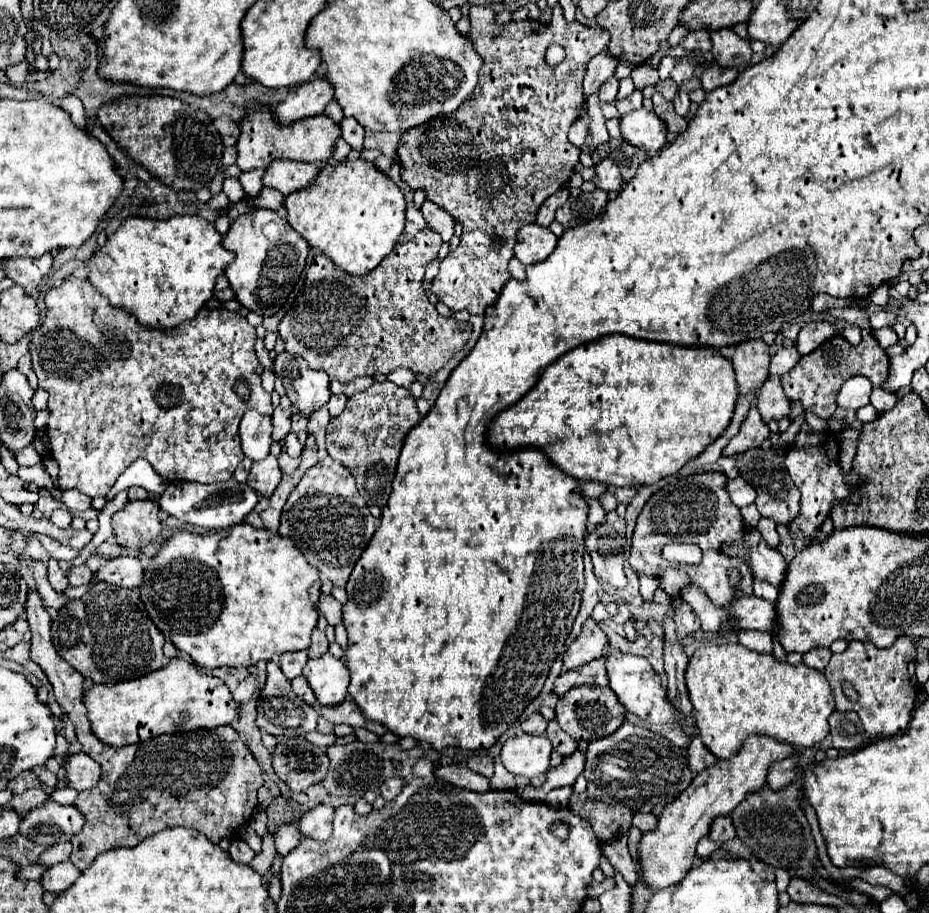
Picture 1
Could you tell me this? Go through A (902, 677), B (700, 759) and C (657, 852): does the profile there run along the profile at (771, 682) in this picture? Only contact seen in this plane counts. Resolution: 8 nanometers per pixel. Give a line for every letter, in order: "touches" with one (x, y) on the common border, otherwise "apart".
A: touches (829, 684)
B: touches (706, 746)
C: touches (759, 735)

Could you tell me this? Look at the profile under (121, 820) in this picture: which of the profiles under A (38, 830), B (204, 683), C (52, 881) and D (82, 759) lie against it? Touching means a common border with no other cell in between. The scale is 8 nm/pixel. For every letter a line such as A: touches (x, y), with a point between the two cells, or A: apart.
A: touches (84, 817)
B: touches (144, 740)
C: touches (75, 865)
D: touches (100, 767)

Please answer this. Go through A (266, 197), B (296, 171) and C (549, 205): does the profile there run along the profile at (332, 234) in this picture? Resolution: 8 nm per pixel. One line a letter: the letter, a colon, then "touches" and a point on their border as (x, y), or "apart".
A: touches (283, 205)
B: touches (307, 185)
C: apart

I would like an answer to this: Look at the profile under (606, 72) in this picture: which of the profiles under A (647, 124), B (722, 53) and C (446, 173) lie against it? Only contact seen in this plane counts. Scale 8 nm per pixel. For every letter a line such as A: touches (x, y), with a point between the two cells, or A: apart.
A: apart
B: apart
C: touches (586, 70)

